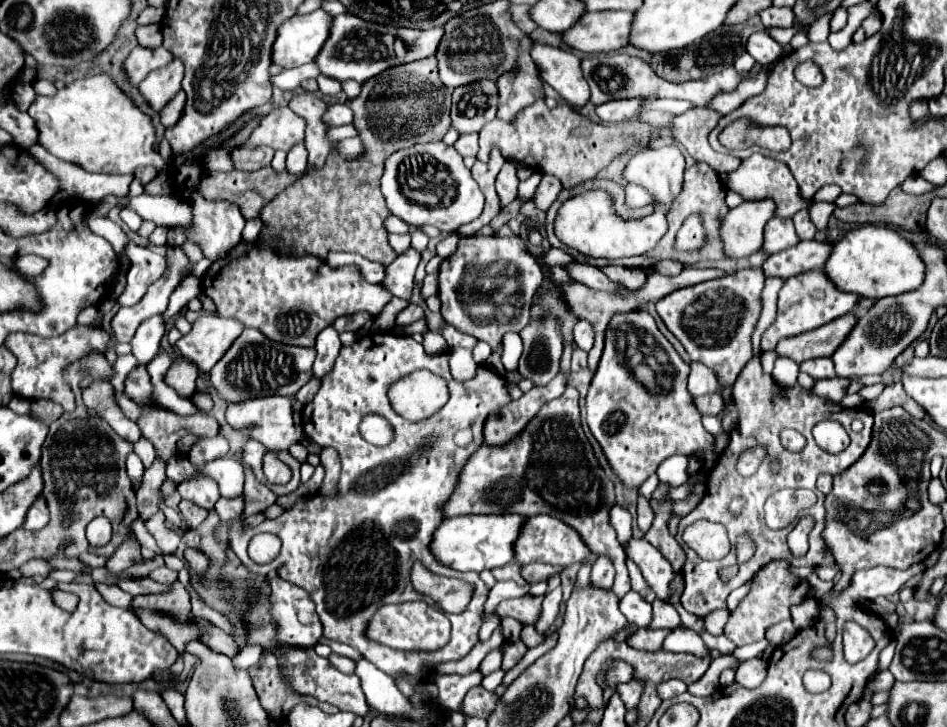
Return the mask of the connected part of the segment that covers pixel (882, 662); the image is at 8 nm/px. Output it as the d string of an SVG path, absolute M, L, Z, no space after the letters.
M892 638L891 642L885 647L879 656L879 671L887 670L895 654L896 641Z

